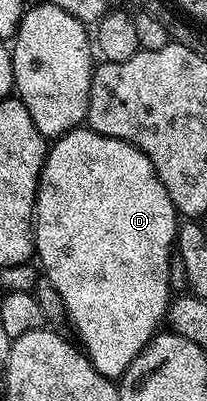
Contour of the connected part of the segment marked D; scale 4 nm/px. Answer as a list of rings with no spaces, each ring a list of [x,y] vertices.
[[[79,127],[63,137],[57,138],[49,146],[46,161],[42,164],[42,173],[38,177],[38,197],[34,201],[34,248],[36,257],[42,260],[41,272],[51,281],[52,287],[59,292],[59,297],[65,305],[65,316],[69,324],[78,328],[77,340],[84,346],[91,363],[100,371],[100,375],[111,379],[121,378],[125,371],[136,359],[136,355],[150,341],[155,333],[159,332],[164,316],[170,308],[172,290],[169,285],[169,261],[172,246],[178,236],[180,214],[175,209],[172,199],[168,199],[168,191],[160,183],[152,163],[134,145],[124,143],[120,139],[112,139],[94,132],[89,127]]]

